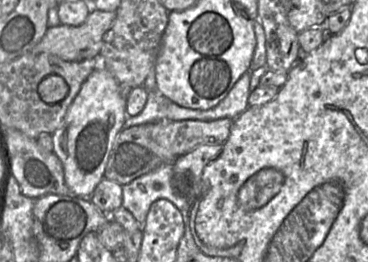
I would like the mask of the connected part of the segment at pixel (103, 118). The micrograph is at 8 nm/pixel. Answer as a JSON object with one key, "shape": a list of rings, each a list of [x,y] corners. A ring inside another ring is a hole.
{"shape":[[[100,55],[93,59],[96,61],[96,69],[82,84],[62,125],[52,134],[53,153],[62,163],[65,183],[72,195],[82,198],[90,198],[104,178],[113,144],[124,128],[127,117],[126,98],[121,94],[119,83],[105,68]]]}

